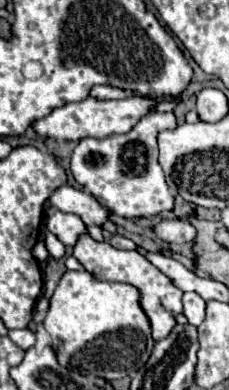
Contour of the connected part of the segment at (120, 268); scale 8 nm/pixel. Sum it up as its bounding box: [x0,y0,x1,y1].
[74,235,182,341]

